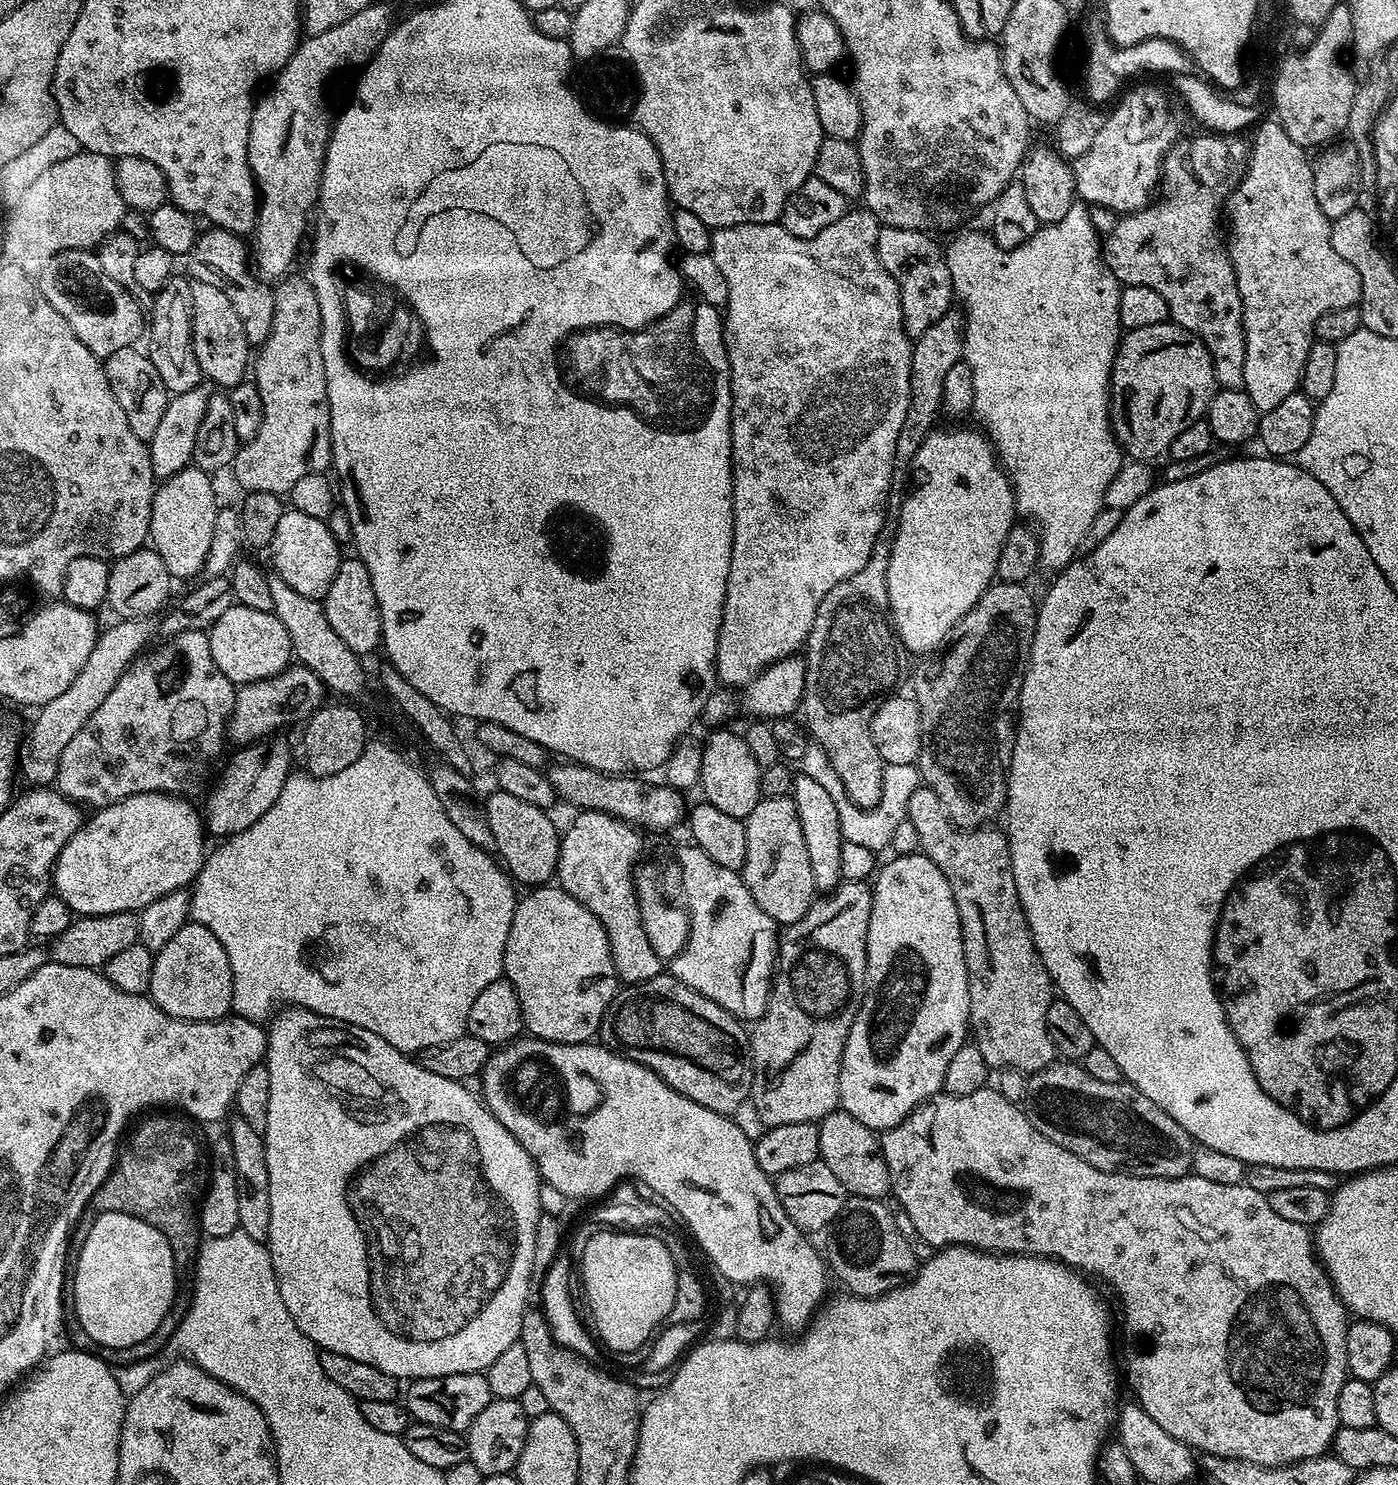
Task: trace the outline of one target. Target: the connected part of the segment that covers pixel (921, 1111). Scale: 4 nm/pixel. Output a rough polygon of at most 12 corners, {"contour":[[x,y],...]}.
{"contour":[[986,1086],[880,1136],[929,1249],[1120,1296],[1123,1375],[1267,1468],[1340,1427],[1350,1313],[1245,1183],[1103,1172]]}

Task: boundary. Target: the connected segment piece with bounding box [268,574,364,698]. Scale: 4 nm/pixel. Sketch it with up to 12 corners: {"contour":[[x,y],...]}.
{"contour":[[268,576],[293,657],[337,697],[364,692],[361,657],[320,600]]}

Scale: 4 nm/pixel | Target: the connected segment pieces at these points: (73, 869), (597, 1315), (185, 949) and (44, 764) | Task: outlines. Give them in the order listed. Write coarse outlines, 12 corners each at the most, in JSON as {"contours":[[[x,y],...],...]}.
{"contours":[[[191,799],[93,811],[50,881],[77,917],[139,913],[206,859]],[[601,1230],[578,1268],[613,1354],[674,1306],[678,1265],[656,1236]],[[184,924],[155,957],[147,995],[179,1020],[232,1012],[230,958]],[[117,619],[78,678],[39,705],[18,748],[32,786],[55,781],[62,750],[149,647],[151,619]]]}

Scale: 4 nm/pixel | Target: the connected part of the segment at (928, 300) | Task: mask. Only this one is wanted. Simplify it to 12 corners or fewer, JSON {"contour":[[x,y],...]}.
{"contour":[[881,227],[878,254],[921,336],[954,304],[945,249],[927,231]]}

